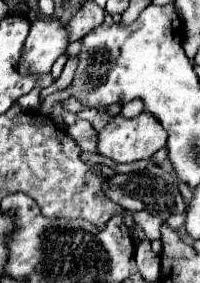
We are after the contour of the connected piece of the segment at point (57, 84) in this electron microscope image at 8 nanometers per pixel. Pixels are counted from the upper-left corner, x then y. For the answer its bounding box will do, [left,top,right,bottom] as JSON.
[40,57,78,99]

